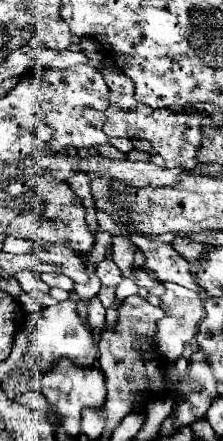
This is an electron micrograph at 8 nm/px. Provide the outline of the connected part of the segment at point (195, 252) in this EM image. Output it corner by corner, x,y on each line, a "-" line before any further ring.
177,236
174,241
174,248
180,252
182,258
186,258
190,264
198,264
200,258
202,258
202,252
204,252
204,244
198,244
198,242
192,242
186,236

